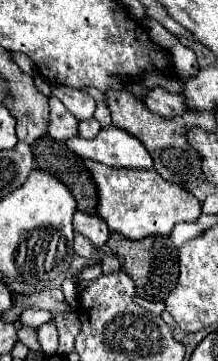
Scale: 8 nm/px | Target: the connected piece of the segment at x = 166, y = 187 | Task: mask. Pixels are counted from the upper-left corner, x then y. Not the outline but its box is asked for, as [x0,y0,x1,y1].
[81,159,201,239]

